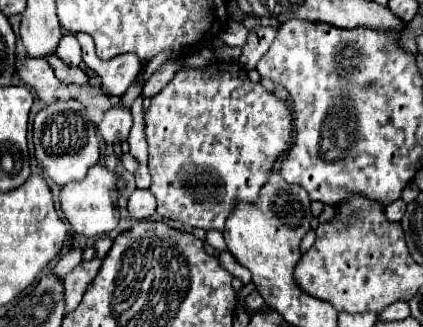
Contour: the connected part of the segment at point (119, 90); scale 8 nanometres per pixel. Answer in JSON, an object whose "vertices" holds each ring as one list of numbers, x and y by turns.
{"vertices":[[77,34,77,40,81,44,85,66,101,78,101,86,111,96,123,96,141,68,139,58,135,58,135,54,119,54,111,60,101,60,87,34]]}

